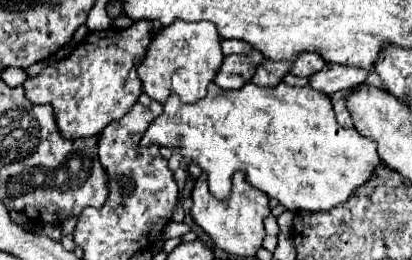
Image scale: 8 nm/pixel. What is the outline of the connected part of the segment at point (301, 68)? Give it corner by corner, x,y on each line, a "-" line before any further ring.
299,54
291,62
291,74
295,76
311,76
313,72
321,70
325,66
325,60
319,54

